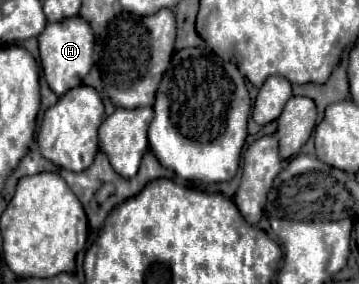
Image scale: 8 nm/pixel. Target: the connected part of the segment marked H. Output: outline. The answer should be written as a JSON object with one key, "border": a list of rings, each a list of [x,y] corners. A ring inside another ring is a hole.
{"border":[[[69,17],[65,21],[47,23],[43,33],[39,35],[39,53],[41,53],[41,67],[45,73],[45,79],[53,93],[63,95],[69,89],[81,85],[83,77],[89,73],[93,65],[93,31],[89,23],[81,17]]]}

